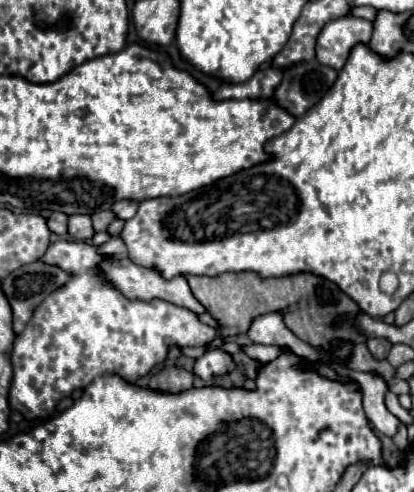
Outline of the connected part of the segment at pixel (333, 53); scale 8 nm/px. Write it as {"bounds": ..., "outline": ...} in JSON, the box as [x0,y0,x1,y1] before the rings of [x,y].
{"bounds":[315,16,373,70],"outline":[[[355,16],[335,18],[321,28],[315,44],[315,58],[325,66],[341,70],[351,48],[359,42],[363,44],[369,42],[371,30],[373,26],[365,18]]]}

